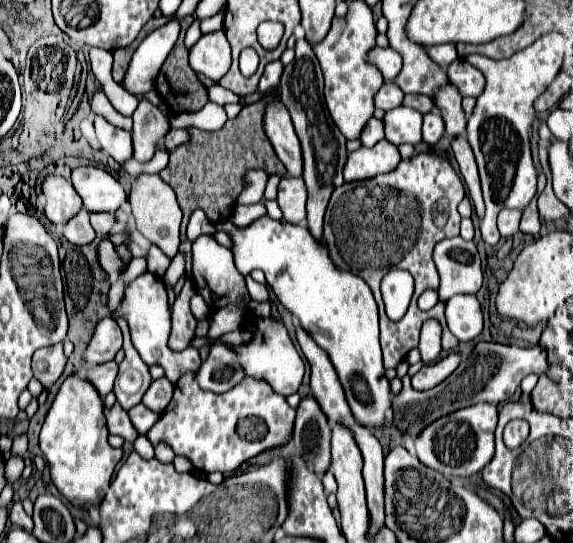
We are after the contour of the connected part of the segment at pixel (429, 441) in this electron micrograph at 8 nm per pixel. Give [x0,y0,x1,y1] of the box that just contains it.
[414,404,498,476]

